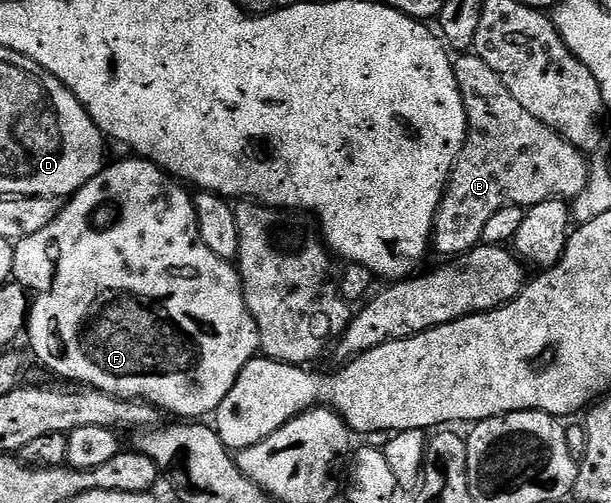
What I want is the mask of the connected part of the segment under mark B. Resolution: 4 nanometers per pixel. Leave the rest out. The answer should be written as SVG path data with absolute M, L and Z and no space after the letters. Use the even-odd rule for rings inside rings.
M464 52L453 61L454 80L458 80L458 92L466 108L468 135L464 141L462 152L448 176L448 184L444 187L444 199L436 209L434 223L434 250L444 256L467 254L481 245L484 229L494 212L502 212L502 208L511 206L537 206L551 198L575 200L588 189L590 173L589 159L574 144L570 144L558 132L554 132L542 120L530 116L514 96L510 96L510 88L502 84L498 72L486 64L474 52Z

